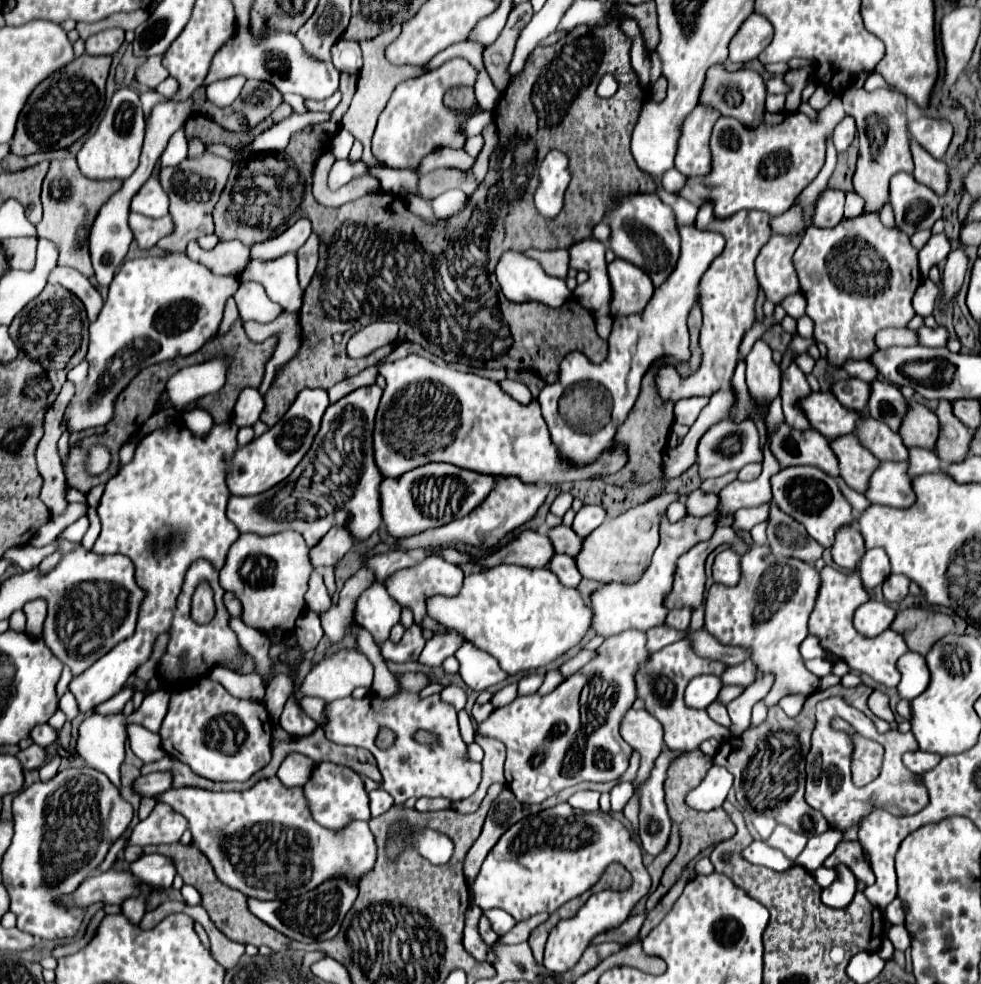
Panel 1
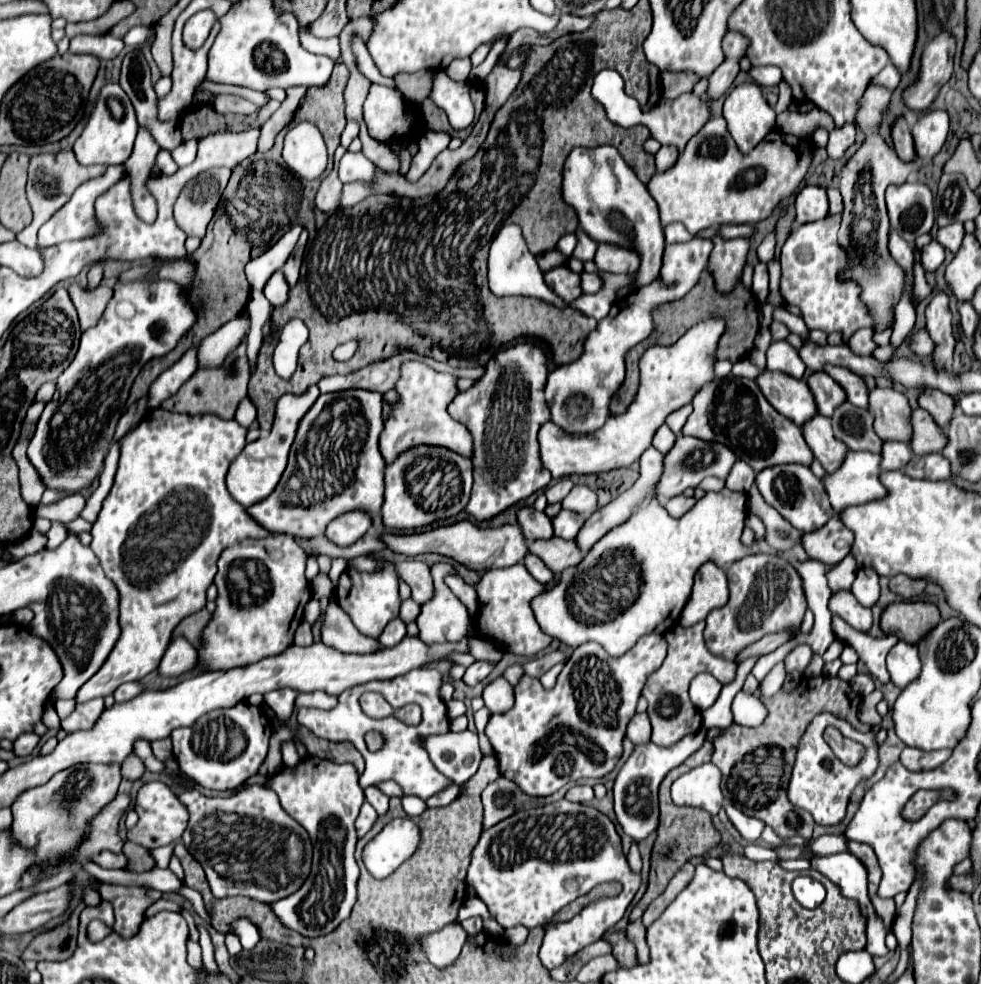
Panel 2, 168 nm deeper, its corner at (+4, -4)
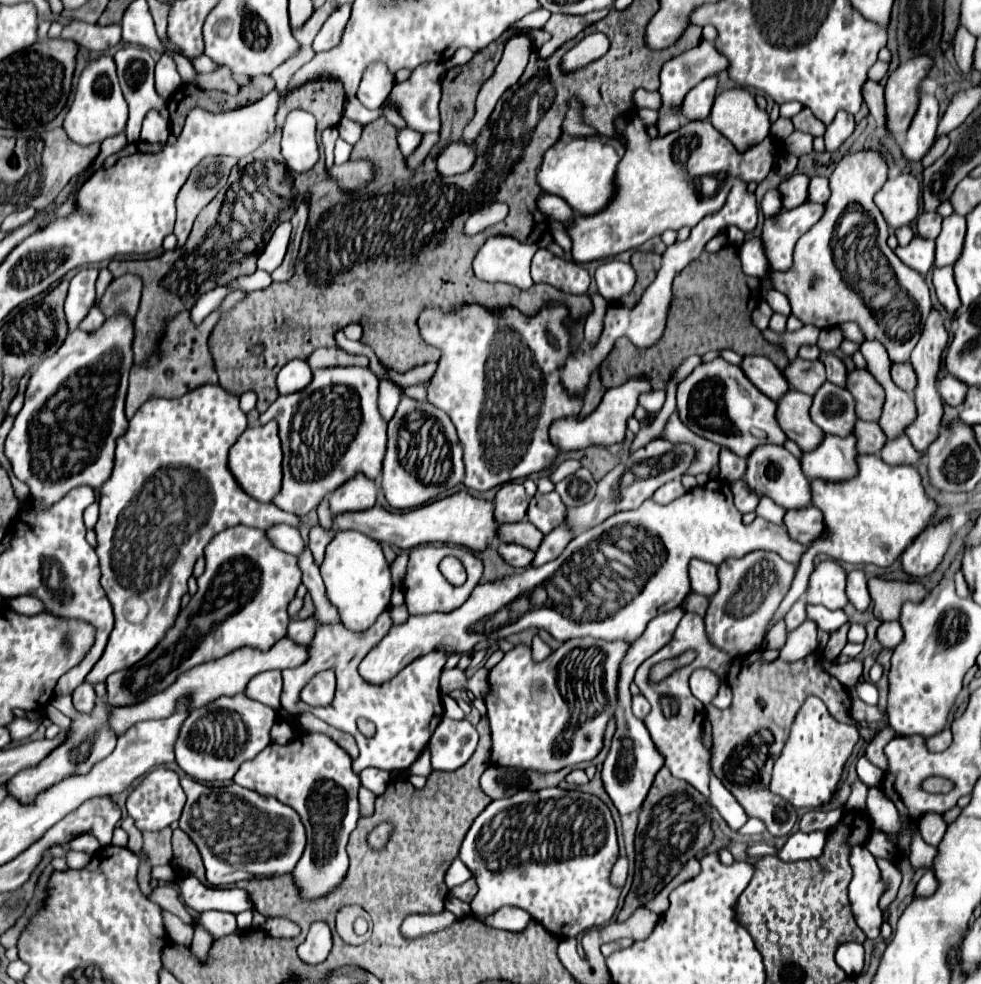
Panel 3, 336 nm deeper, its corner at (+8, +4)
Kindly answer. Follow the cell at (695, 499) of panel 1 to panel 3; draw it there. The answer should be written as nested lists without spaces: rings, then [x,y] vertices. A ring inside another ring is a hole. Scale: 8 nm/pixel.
[[[670,481],[666,485],[662,485],[656,493],[654,493],[654,501],[660,503],[660,505],[666,505],[666,503],[672,503],[674,499],[678,499],[680,495],[684,495],[686,489],[680,481]]]

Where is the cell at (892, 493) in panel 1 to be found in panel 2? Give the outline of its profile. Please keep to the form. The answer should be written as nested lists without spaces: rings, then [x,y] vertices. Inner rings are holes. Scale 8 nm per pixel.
[[[848,451],[842,465],[822,479],[834,511],[842,511],[842,507],[866,503],[886,495],[878,475],[880,469],[876,453]]]

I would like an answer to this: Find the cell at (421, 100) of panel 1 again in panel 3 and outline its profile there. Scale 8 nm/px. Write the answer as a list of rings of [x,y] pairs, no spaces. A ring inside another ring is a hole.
[[[374,63],[364,71],[358,87],[358,99],[366,109],[378,109],[386,101],[386,89],[394,83],[392,73],[384,63]]]

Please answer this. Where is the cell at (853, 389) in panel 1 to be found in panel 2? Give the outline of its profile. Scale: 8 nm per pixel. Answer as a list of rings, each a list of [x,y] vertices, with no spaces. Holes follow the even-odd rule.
[[[824,371],[820,373],[812,373],[808,379],[806,379],[814,399],[816,399],[816,405],[818,405],[818,411],[820,415],[826,415],[830,417],[832,415],[832,409],[838,407],[838,403],[844,403],[846,401],[846,395],[842,391],[842,387],[830,379]]]

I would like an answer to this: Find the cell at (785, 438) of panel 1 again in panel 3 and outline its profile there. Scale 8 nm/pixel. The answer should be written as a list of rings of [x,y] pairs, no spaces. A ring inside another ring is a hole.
[[[724,359],[698,365],[676,391],[678,413],[682,423],[696,435],[728,447],[742,459],[750,457],[750,451],[760,445],[784,445],[786,433],[776,419],[776,403],[762,395],[744,375],[744,371]]]

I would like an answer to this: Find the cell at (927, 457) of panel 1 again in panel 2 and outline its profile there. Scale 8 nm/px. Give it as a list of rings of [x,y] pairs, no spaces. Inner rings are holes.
[[[884,441],[882,443],[882,461],[880,461],[880,469],[882,471],[902,471],[902,467],[910,461],[912,451],[908,447],[908,443],[900,443],[900,441]]]

